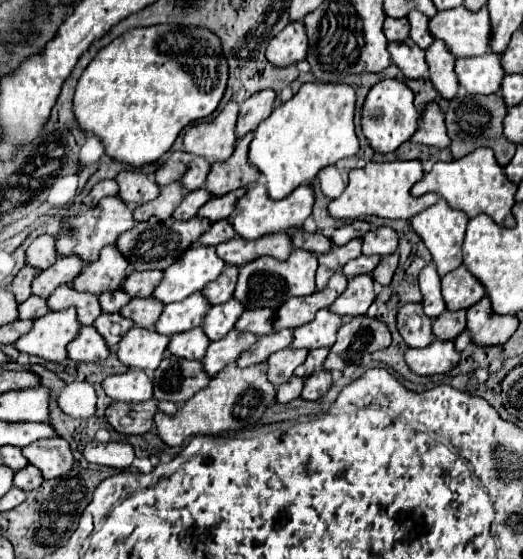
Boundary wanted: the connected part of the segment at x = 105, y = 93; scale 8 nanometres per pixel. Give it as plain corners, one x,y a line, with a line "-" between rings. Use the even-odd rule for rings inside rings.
182,24
132,28
102,48
88,64
76,86
74,114
78,114
82,130
96,134
106,144
106,152
114,160
140,168
166,154
182,128
210,116
224,96
226,82
228,62
224,58
222,44
208,28

